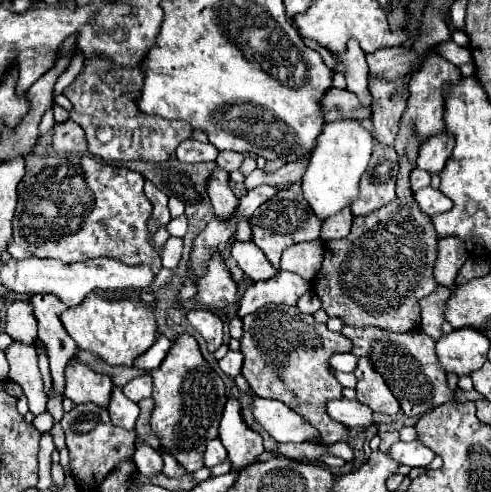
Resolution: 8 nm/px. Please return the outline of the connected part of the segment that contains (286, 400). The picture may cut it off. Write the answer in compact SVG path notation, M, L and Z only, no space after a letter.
M267 304L243 318L243 338L239 350L245 356L241 374L255 396L281 400L291 410L299 412L321 432L321 440L325 444L347 440L347 428L327 416L325 402L341 398L341 384L331 372L329 356L335 352L349 352L349 338L339 332L331 332L325 324L317 324L311 314L299 312L297 306Z

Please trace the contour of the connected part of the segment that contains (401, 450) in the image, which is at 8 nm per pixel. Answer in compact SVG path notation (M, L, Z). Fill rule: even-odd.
M399 440L391 446L389 454L397 462L401 462L405 466L411 466L411 468L425 468L435 458L435 452L431 448L427 448L425 444L421 444L419 440L413 440L413 442Z

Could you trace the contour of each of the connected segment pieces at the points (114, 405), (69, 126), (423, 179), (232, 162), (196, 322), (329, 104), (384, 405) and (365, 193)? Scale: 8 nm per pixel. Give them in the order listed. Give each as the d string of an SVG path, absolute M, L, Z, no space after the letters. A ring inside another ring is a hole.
M119 386L113 388L107 410L109 410L111 422L115 426L127 428L127 430L133 430L135 428L135 420L139 416L139 406L135 402L131 402L127 396L123 396L123 392L121 392Z
M67 120L65 124L55 124L53 148L57 152L79 152L79 154L87 152L87 140L83 128L73 120Z
M419 168L411 172L411 188L413 188L413 192L423 188L423 186L429 186L429 182L431 182L431 176L427 172L423 172Z
M221 152L219 156L217 156L217 164L221 166L221 168L225 168L227 172L233 172L233 170L237 170L239 166L241 166L241 162L243 162L243 154L237 154L237 152Z
M191 310L187 314L187 318L205 338L209 352L215 352L223 344L223 320L215 312L211 312L211 310Z
M331 88L323 98L323 116L325 116L325 122L351 118L351 116L363 120L371 116L371 108L363 108L357 96L353 96L353 92Z
M359 358L353 374L357 376L355 392L357 392L357 400L361 404L369 406L373 412L381 412L381 414L389 414L389 416L399 412L397 398L391 394L389 386L381 378L381 374L373 368L371 360Z
M375 144L369 168L361 178L361 188L357 200L351 204L353 216L369 214L395 198L395 176L399 164L393 148L385 148L383 144Z

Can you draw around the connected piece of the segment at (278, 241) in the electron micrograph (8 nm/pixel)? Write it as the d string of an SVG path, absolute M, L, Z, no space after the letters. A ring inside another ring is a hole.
M293 184L279 190L271 200L261 204L261 208L257 208L257 212L251 216L249 226L253 230L253 242L263 250L267 260L279 270L281 252L287 246L297 244L301 240L317 240L321 234L323 222L317 220L317 216L313 216L313 210L307 206L307 200L303 198L301 186Z

